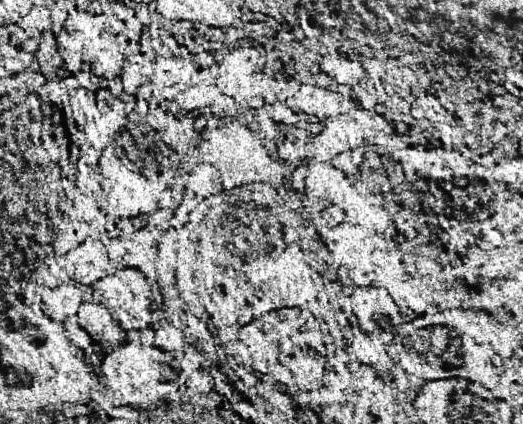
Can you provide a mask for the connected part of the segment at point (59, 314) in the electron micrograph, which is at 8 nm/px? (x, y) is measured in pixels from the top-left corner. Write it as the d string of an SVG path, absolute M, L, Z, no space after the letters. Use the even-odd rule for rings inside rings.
M65 282L53 290L43 290L43 312L55 322L75 316L81 306L81 290L73 282Z

